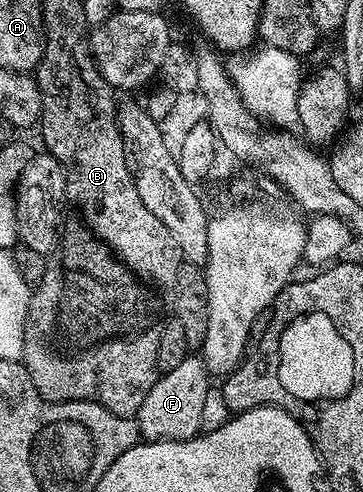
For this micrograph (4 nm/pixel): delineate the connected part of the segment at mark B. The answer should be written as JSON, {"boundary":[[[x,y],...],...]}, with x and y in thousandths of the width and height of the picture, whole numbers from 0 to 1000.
{"boundary":[[[240,71],[204,75],[204,83],[160,83],[160,75],[124,79],[116,118],[99,142],[105,183],[116,195],[110,264],[116,287],[127,293],[118,297],[124,309],[143,313],[171,335],[182,352],[190,407],[215,415],[251,467],[226,457],[190,455],[168,467],[160,498],[135,516],[127,557],[83,600],[58,732],[99,795],[110,795],[127,815],[262,815],[295,831],[300,823],[314,827],[314,803],[259,803],[270,799],[259,783],[259,730],[275,722],[264,681],[281,673],[281,665],[253,665],[259,636],[287,636],[287,628],[430,626],[441,616],[438,606],[424,604],[408,581],[388,579],[380,563],[446,587],[466,579],[471,585],[490,569],[496,541],[504,537],[501,514],[463,461],[452,461],[452,453],[441,453],[441,445],[430,445],[430,437],[397,421],[397,404],[386,404],[375,388],[369,358],[358,354],[342,291],[325,264],[328,215],[314,213],[320,189],[275,152],[259,116],[248,110]]]}

